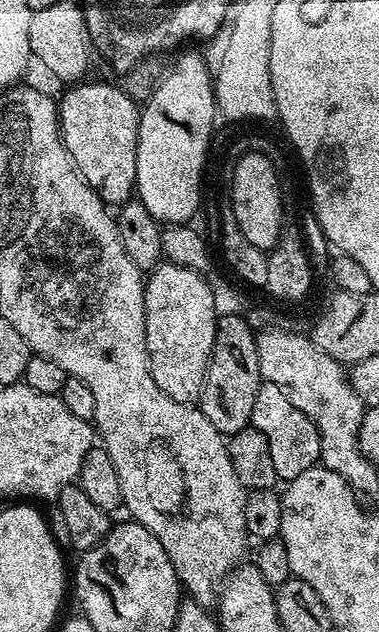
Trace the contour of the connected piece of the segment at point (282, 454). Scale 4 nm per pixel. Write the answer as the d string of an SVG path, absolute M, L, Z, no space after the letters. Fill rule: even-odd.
M262 381L259 395L255 395L255 407L251 407L252 428L263 431L267 443L271 447L271 463L275 467L275 475L282 482L288 483L295 475L303 475L303 471L314 468L320 462L321 448L319 447L319 431L303 411L299 411L275 387L275 383Z

